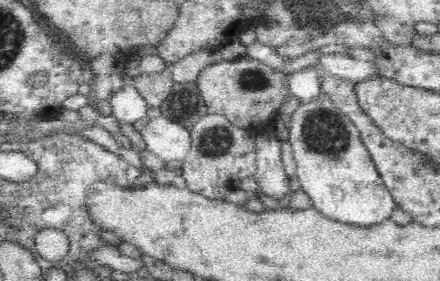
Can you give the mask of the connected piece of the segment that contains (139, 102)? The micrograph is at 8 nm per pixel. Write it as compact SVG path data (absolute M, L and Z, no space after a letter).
M122 75L122 79L124 79L124 84L120 86L120 90L111 94L112 116L133 124L146 116L149 106L146 99L133 85L132 78Z

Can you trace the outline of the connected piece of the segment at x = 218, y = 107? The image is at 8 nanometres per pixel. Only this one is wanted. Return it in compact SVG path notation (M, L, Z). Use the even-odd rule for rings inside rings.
M248 56L210 64L200 72L196 81L208 113L224 114L236 126L257 135L266 131L264 126L272 127L280 106L291 95L289 75L275 71Z

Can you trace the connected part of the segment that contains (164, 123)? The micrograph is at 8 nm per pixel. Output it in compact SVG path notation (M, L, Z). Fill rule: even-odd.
M162 115L149 120L140 134L146 148L168 165L181 163L191 149L190 129Z

